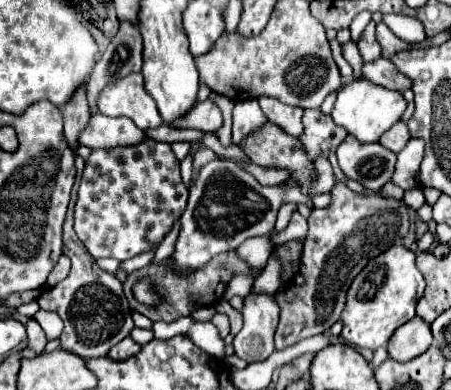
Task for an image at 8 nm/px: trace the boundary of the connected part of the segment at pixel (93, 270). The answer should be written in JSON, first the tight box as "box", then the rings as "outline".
{"box":[38,204,134,360],"outline":[[[70,204],[66,222],[64,222],[64,232],[62,232],[62,238],[64,238],[62,252],[72,260],[72,270],[66,280],[46,290],[38,298],[38,304],[42,310],[56,312],[64,322],[64,332],[60,336],[60,348],[66,352],[76,352],[76,356],[88,360],[88,358],[106,356],[114,344],[118,344],[132,332],[134,322],[130,318],[128,300],[122,292],[122,282],[114,274],[100,270],[94,258],[88,256],[86,248],[80,244],[72,228],[72,208],[74,204]]]}

